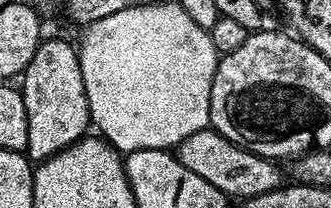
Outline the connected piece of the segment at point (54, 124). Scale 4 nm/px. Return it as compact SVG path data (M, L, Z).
M47 37L38 46L36 53L29 61L28 68L23 71L20 89L24 96L24 108L28 117L28 144L26 154L31 161L39 162L50 158L58 151L81 139L86 128L91 125L87 92L84 90L83 73L80 70L78 51L74 44L58 38Z

